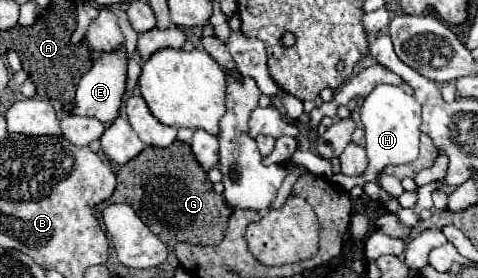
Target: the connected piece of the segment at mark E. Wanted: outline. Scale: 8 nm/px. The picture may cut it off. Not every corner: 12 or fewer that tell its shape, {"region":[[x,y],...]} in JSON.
{"region":[[124,49],[102,53],[64,115],[118,117],[126,91]]}

